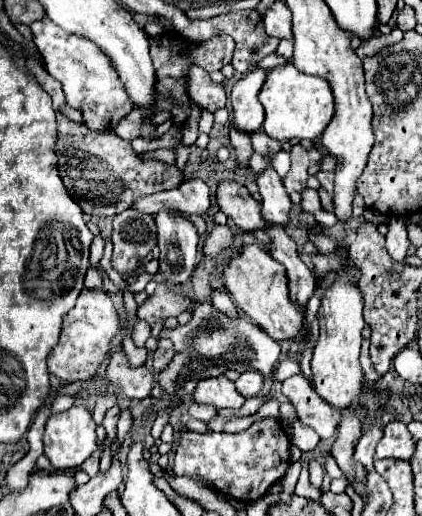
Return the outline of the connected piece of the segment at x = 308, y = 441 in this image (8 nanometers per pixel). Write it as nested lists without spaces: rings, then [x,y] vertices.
[[[295,421],[295,425],[293,425],[293,437],[295,437],[295,445],[301,451],[311,451],[319,443],[317,433],[313,433],[311,429],[305,429],[305,425],[301,425],[301,421]]]

